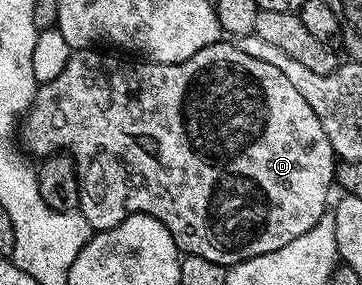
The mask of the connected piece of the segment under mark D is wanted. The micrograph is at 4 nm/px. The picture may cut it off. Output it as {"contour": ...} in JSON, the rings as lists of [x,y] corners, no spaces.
{"contour":[[[232,42],[211,44],[198,50],[198,54],[189,60],[177,64],[135,64],[132,60],[119,60],[116,56],[96,51],[104,50],[91,47],[73,51],[72,57],[66,62],[66,70],[62,70],[58,78],[37,87],[32,107],[25,111],[18,128],[19,143],[29,157],[47,158],[53,154],[71,156],[80,179],[78,211],[93,230],[105,232],[118,226],[127,216],[141,212],[158,218],[158,222],[170,230],[184,256],[197,256],[215,264],[231,266],[262,254],[270,254],[274,250],[282,250],[282,246],[294,242],[294,238],[302,238],[302,234],[306,234],[306,230],[313,228],[329,211],[328,191],[332,186],[334,188],[338,157],[330,146],[330,138],[326,138],[326,130],[322,130],[322,122],[318,122],[318,114],[310,110],[310,102],[298,94],[298,89],[282,70],[278,70],[278,66],[270,66],[270,62],[242,54],[242,50],[238,50]]]}

